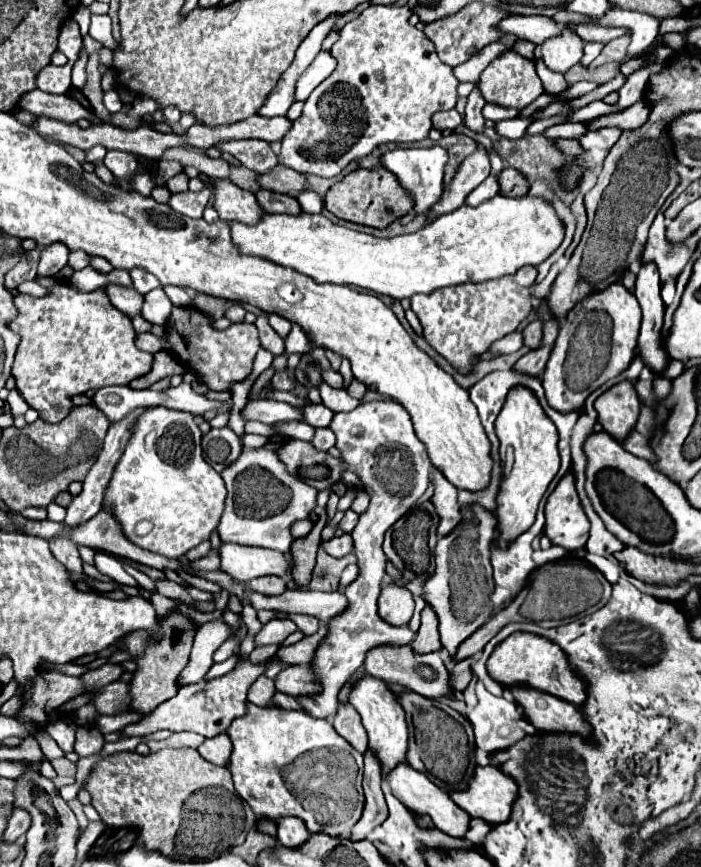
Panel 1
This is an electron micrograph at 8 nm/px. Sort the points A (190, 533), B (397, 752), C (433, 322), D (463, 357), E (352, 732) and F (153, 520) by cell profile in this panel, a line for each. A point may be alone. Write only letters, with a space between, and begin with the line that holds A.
A F
B
C D
E

